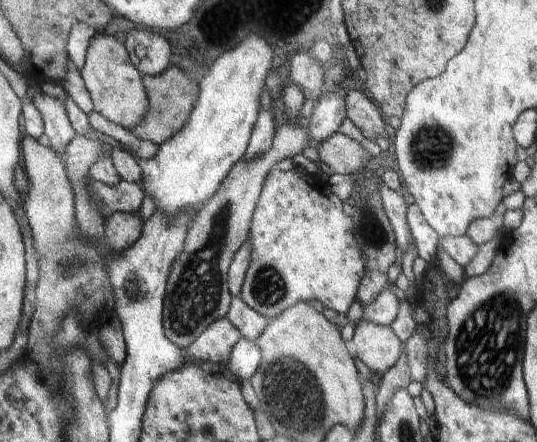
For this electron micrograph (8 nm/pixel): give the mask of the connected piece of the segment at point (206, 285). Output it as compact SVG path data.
M284 121L283 125L277 129L269 153L250 162L245 162L244 159L238 161L237 165L234 165L234 169L226 177L226 181L218 189L218 193L210 197L209 203L202 207L201 211L199 211L196 218L192 221L192 225L188 231L188 238L186 239L185 251L179 256L178 261L174 263L168 279L166 298L164 299L164 326L166 327L166 336L175 345L186 350L197 341L200 335L203 335L203 332L214 321L223 319L228 314L233 299L228 280L230 267L234 261L235 254L242 249L250 237L252 219L254 218L259 200L262 197L262 191L268 174L275 169L281 159L295 157L303 149L312 147L310 141L307 128L291 127L286 125Z

